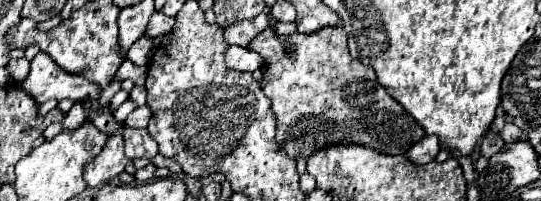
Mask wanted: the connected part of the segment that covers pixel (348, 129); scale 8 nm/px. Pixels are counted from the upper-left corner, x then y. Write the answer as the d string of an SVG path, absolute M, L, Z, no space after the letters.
M268 27L266 31L262 31L254 41L252 41L252 49L254 51L258 51L262 57L264 57L264 79L262 79L262 91L264 91L264 95L266 97L270 97L272 99L272 111L274 111L274 115L276 115L276 119L278 119L278 133L276 133L276 139L278 139L278 143L282 143L282 147L284 147L284 151L290 155L290 157L298 157L298 155L304 155L306 159L310 157L310 153L314 153L316 149L322 149L324 145L338 145L338 143L358 143L358 145L366 145L366 147L372 147L372 149L376 149L376 151L384 151L386 155L404 155L414 143L418 143L426 133L424 133L424 129L422 129L422 135L420 135L420 125L416 123L416 119L412 117L412 115L408 115L406 113L406 109L404 109L404 115L402 115L402 105L398 103L398 101L394 101L390 95L388 95L388 91L376 81L376 73L374 73L374 69L372 67L368 67L368 65L362 65L358 59L352 59L350 57L350 53L348 53L348 45L346 45L346 33L344 33L344 29L342 27L326 27L326 29L322 29L322 31L318 31L316 35L300 35L300 33L294 33L288 41L294 45L294 49L296 49L296 53L294 53L294 57L290 57L290 53L286 53L284 51L284 45L282 45L282 41L276 37L276 33L274 33L274 29L272 27Z

